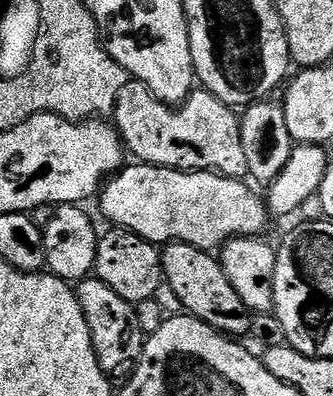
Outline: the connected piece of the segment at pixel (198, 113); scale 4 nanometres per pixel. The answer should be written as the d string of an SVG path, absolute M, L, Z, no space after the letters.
M130 79L117 99L115 127L121 134L121 141L130 153L133 152L142 164L153 164L156 168L176 168L178 172L208 172L216 170L220 175L234 178L249 176L247 151L241 137L241 123L238 113L219 98L206 90L194 91L180 107L164 104L146 84Z

